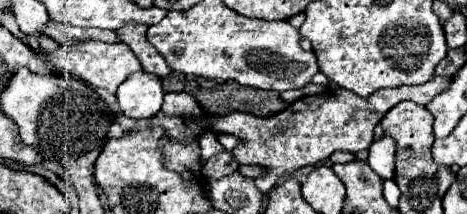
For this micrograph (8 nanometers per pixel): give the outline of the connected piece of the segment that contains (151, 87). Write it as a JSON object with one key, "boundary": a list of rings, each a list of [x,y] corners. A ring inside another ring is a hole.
{"boundary":[[[141,70],[131,74],[119,88],[117,100],[121,112],[129,118],[151,118],[161,110],[163,104],[163,86],[159,76],[151,76],[149,72]]]}

